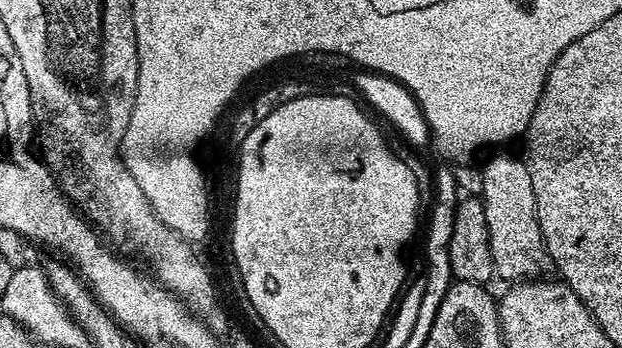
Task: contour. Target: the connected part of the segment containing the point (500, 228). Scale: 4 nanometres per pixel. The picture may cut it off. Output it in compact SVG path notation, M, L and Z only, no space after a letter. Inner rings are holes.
M493 156L479 169L483 178L483 192L479 199L485 203L494 273L502 276L505 282L544 277L548 273L545 271L553 268L553 259L541 237L528 163L513 156Z

